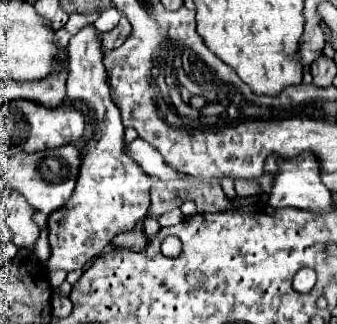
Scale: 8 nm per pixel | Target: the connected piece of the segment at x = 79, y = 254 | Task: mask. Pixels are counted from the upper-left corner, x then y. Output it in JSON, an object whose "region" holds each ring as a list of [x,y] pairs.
{"region":[[[93,23],[85,25],[75,33],[67,45],[69,51],[69,77],[67,77],[67,95],[81,97],[73,105],[83,115],[93,115],[97,119],[97,131],[89,139],[83,149],[83,163],[77,179],[77,187],[71,199],[57,211],[49,215],[49,243],[51,257],[45,263],[49,271],[53,269],[83,269],[89,261],[93,261],[103,247],[111,243],[111,239],[119,233],[131,231],[149,211],[149,187],[151,177],[143,173],[143,169],[125,155],[125,139],[123,139],[123,123],[119,109],[111,101],[107,73],[103,65],[101,39]]]}

